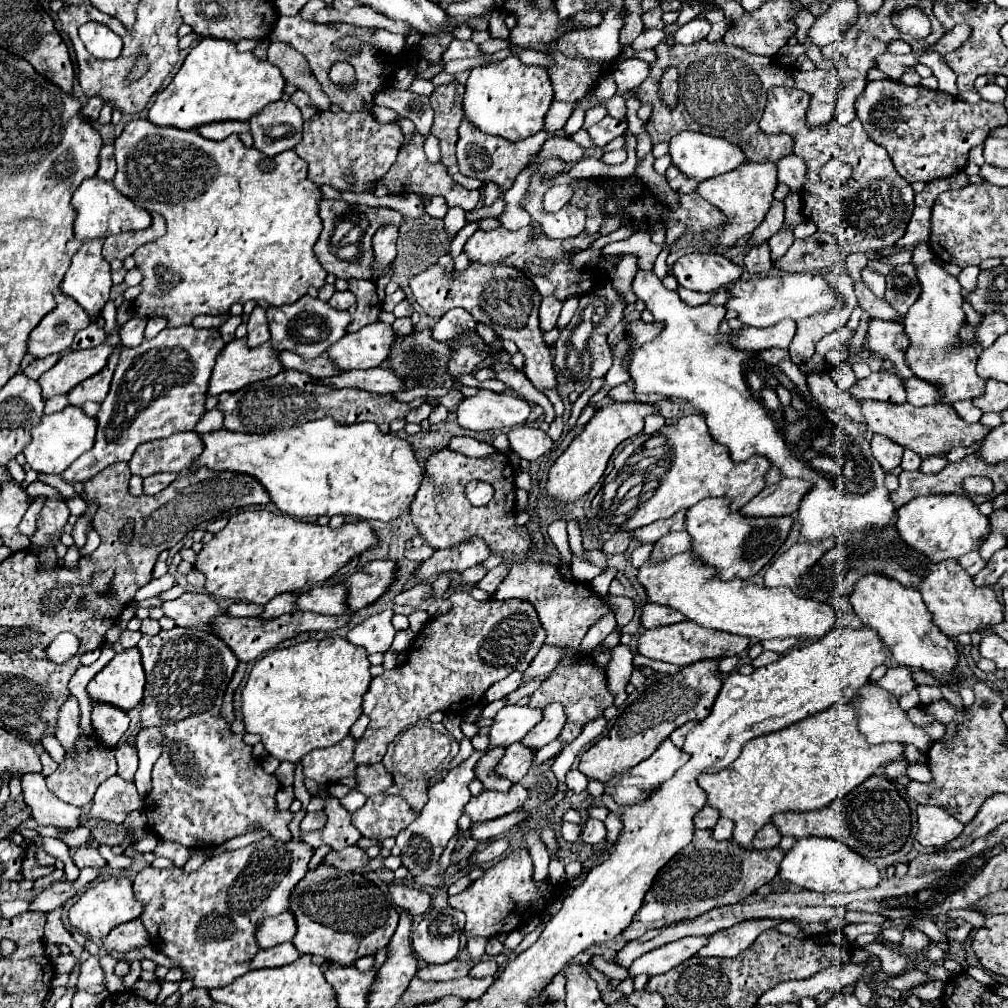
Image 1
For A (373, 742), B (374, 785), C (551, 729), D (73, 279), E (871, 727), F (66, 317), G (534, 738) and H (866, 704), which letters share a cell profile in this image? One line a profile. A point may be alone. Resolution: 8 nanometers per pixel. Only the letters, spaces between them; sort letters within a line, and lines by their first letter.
A
B
C G
D
E H
F

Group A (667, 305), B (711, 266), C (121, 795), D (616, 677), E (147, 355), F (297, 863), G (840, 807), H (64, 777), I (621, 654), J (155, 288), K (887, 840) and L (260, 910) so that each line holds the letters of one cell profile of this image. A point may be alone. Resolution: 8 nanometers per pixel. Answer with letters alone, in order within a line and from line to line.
A
B
C
D I
E
F L
G K
H
J

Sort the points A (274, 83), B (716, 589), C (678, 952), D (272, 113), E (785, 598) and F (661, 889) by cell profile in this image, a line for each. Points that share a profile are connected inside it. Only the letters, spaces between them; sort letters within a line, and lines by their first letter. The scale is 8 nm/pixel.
A
B E
C
D
F

